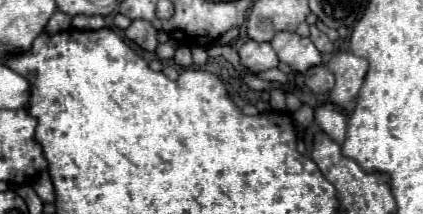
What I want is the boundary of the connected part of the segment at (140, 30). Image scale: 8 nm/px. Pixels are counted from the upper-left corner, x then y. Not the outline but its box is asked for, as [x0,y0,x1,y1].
[125,20,157,50]

